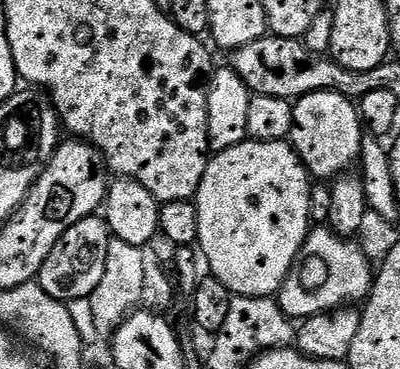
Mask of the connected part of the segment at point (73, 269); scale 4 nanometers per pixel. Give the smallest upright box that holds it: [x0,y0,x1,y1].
[36,214,112,303]

